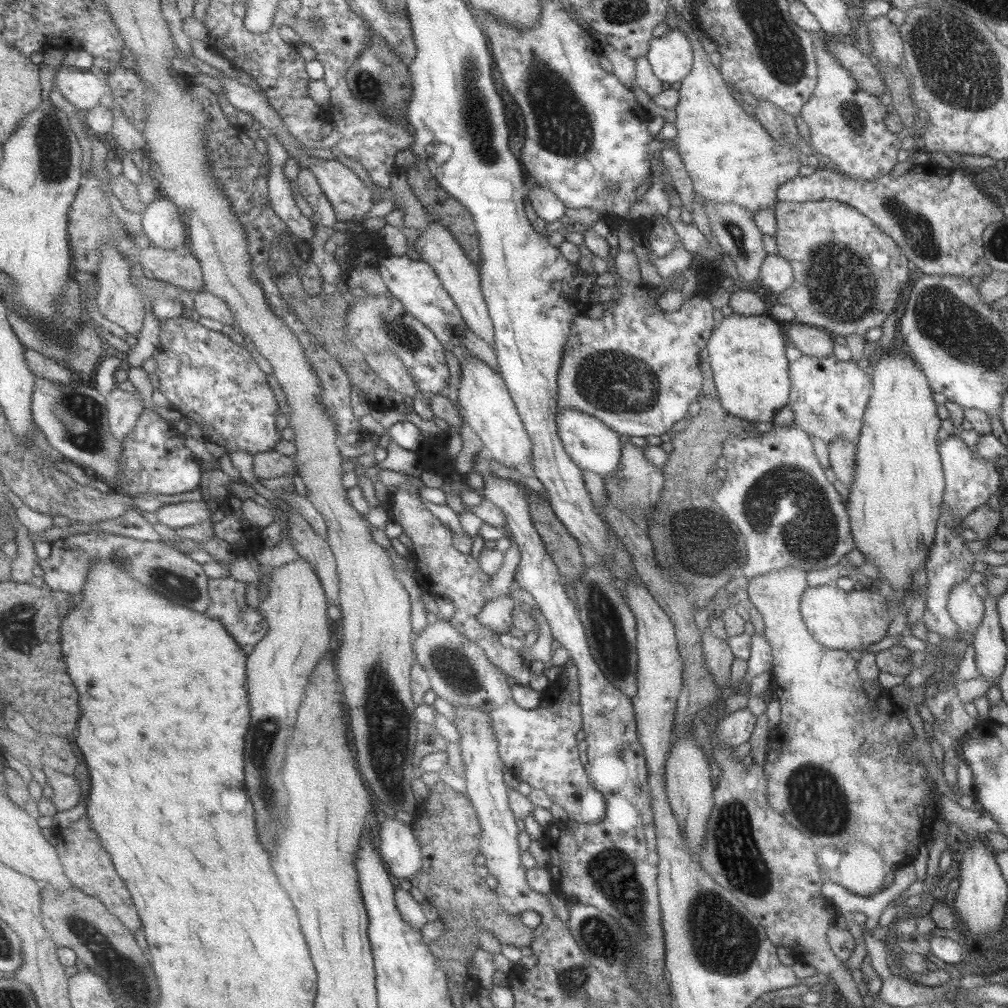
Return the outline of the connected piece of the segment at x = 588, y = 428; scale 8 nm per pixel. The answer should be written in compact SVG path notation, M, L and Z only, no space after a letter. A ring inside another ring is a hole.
M570 408L558 412L557 422L565 448L581 470L590 470L595 474L600 474L604 479L612 477L612 474L619 469L619 458L623 446L617 439L619 434L611 427L605 426L603 422L599 422L592 415L583 414L579 410Z

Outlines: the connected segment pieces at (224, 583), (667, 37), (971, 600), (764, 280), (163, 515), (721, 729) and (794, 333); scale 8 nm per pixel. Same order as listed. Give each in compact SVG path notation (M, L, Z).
M229 575L225 578L213 578L209 586L212 604L209 605L206 614L222 621L229 630L229 634L233 635L233 638L240 644L241 649L250 655L269 633L268 618L259 608L253 609L247 604L247 600L245 600L247 583L236 580Z
M679 29L653 37L645 56L654 76L665 83L679 82L691 71L693 54L687 36Z
M965 579L955 584L949 591L946 609L956 624L960 635L968 638L975 632L984 613L984 601L973 590L973 586Z
M767 254L761 263L758 277L762 286L778 294L792 283L792 268L781 256Z
M208 502L167 504L156 511L158 522L169 528L187 528L212 521Z
M737 709L718 720L714 736L722 746L738 746L747 742L751 731L756 725L757 716L753 716L749 709Z
M796 322L784 331L788 342L791 342L803 355L819 358L832 354L834 345L832 333L826 329Z

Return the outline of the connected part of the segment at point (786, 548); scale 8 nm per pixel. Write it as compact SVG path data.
M793 421L787 426L772 423L768 432L754 437L727 437L722 444L722 456L725 459L724 479L711 501L746 543L747 560L737 570L740 583L789 567L805 572L829 568L854 549L841 496L833 489L833 483L823 475L811 437Z

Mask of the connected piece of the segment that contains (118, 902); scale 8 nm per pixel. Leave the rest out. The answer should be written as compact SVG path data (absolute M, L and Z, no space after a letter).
M84 813L75 823L71 824L66 831L55 829L60 839L55 842L66 873L73 881L75 887L83 892L102 900L109 910L116 914L133 932L141 928L141 916L137 912L137 905L134 902L131 891L125 882L121 880L121 875L117 874L116 865L112 855L105 850L104 842L100 841L100 835L92 829L92 822Z

